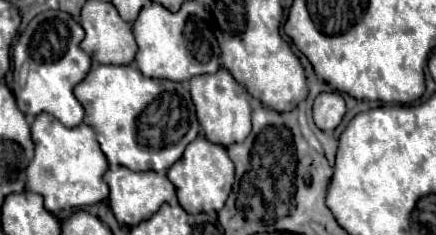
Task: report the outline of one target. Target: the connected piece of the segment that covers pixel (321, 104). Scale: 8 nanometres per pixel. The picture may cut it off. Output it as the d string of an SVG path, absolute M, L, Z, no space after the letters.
M321 93L313 103L315 125L321 131L331 133L343 121L345 111L345 99L339 93Z

